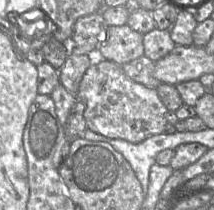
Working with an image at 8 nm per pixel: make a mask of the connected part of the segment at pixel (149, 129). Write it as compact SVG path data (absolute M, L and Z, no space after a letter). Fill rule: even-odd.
M95 58L86 70L76 93L77 100L85 103L84 118L87 128L109 138L141 143L150 136L166 131L167 108L156 89L130 79L121 65L102 58Z

